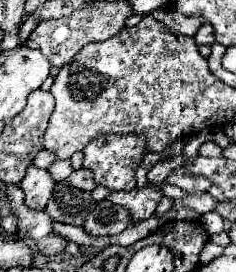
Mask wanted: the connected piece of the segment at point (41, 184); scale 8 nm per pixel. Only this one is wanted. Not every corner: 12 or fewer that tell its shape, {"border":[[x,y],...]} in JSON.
{"border":[[29,165],[19,187],[25,205],[45,209],[55,181],[47,171]]}

